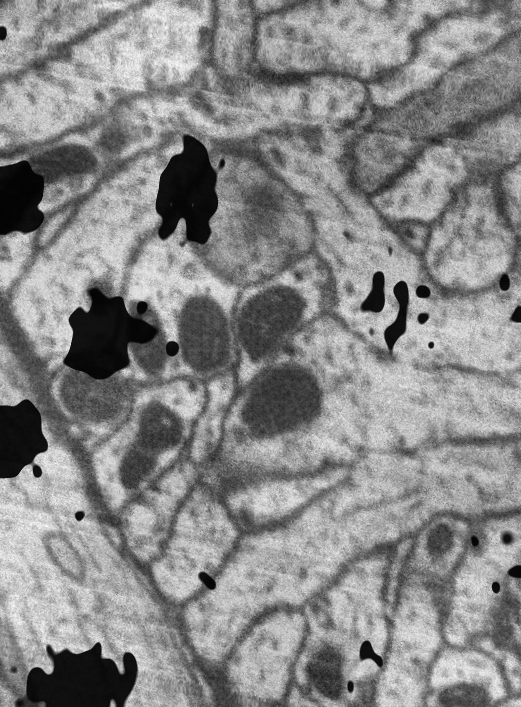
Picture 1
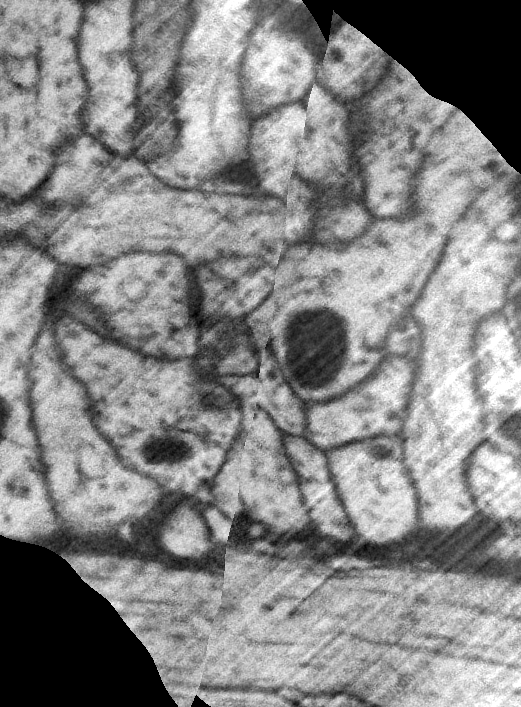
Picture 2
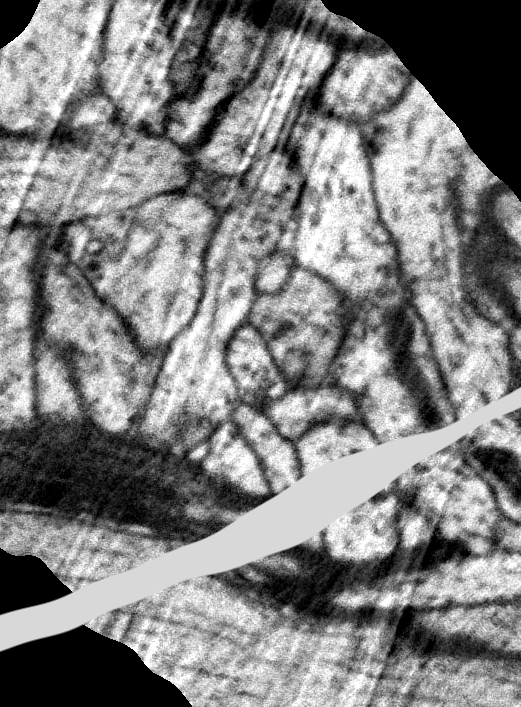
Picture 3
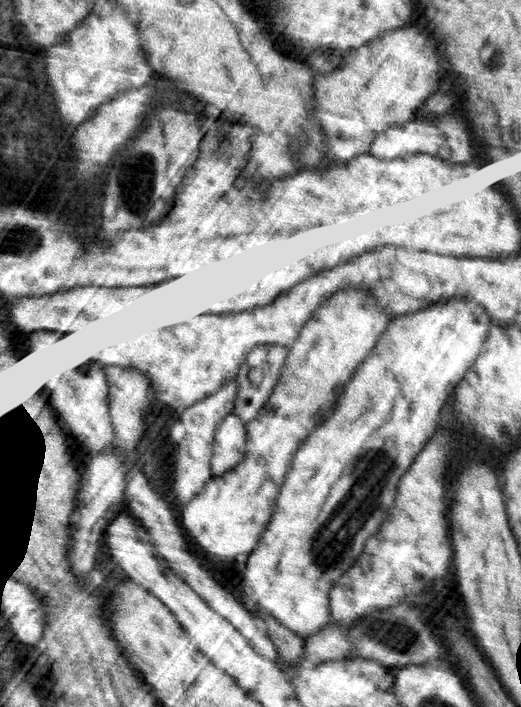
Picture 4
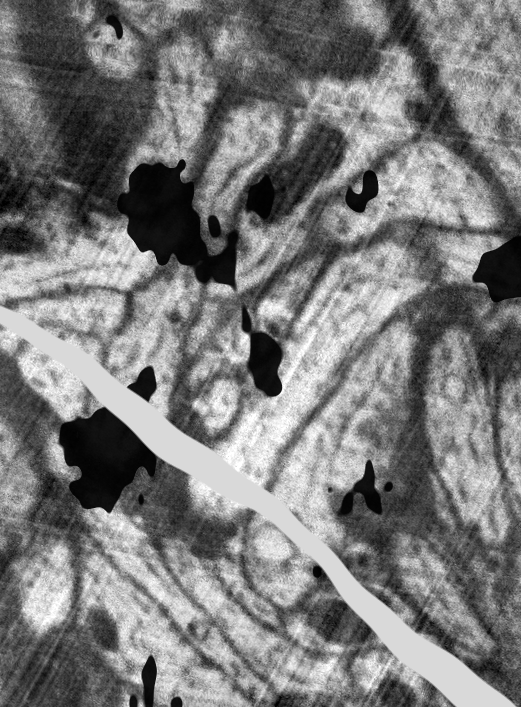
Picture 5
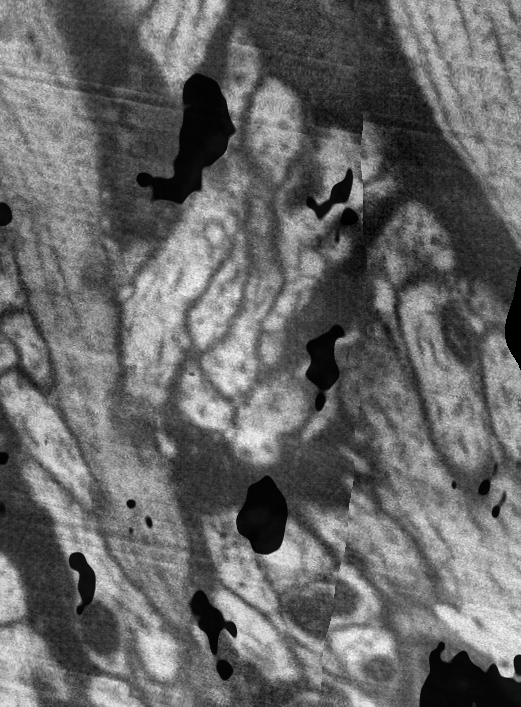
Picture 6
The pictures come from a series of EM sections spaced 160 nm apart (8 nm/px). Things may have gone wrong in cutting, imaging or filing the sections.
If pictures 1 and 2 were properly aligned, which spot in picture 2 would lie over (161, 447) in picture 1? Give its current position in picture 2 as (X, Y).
(285, 474)

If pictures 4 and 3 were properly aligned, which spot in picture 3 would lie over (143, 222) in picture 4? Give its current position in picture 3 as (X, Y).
(93, 353)

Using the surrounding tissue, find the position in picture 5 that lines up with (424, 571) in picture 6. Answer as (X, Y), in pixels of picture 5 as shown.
(432, 572)

